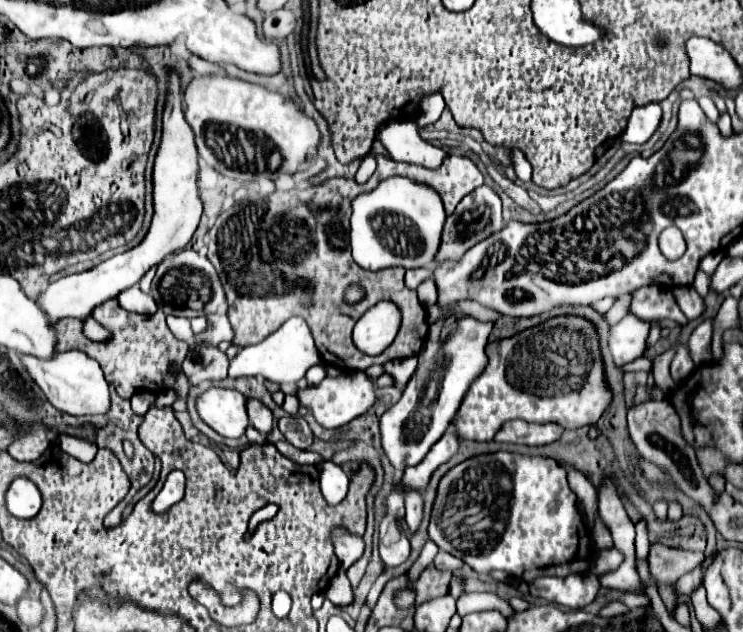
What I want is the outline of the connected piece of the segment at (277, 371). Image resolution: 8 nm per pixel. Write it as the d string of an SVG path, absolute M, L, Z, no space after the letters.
M290 318L284 326L278 328L278 332L270 334L266 340L254 346L242 348L232 360L230 360L230 378L242 378L242 376L264 376L266 380L274 384L296 384L308 368L314 364L322 364L320 354L314 346L312 332L304 318Z

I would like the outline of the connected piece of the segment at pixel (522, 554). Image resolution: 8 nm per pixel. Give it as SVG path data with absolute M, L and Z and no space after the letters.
M494 452L454 466L440 480L428 534L440 550L464 560L480 576L502 570L532 582L540 576L584 574L592 564L578 496L566 482L566 470L544 456Z

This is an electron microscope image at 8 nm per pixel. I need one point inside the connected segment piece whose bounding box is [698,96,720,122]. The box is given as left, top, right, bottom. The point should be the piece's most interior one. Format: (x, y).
(707, 105)

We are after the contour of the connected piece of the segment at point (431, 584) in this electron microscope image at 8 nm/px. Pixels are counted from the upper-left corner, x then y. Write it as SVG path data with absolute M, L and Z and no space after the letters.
M434 566L424 570L422 576L418 578L418 582L412 586L416 592L416 606L420 606L432 598L446 596L450 592L450 580L452 580L452 574L438 572Z

